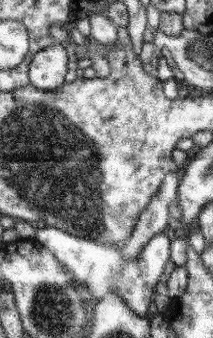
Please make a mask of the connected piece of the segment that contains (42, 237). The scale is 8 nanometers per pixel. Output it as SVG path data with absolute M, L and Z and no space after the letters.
M49 225L37 229L33 240L49 249L57 261L73 272L77 282L85 287L90 298L97 298L95 301L99 301L110 293L115 294L125 304L129 304L128 306L137 316L145 316L149 312L149 306L154 302L155 286L165 272L169 254L172 254L169 252L171 240L167 234L163 234L163 231L153 236L153 239L141 249L140 256L134 260L124 258L124 254L120 252L121 246L118 247L116 244L104 246L98 244L95 239L71 235L63 229Z

